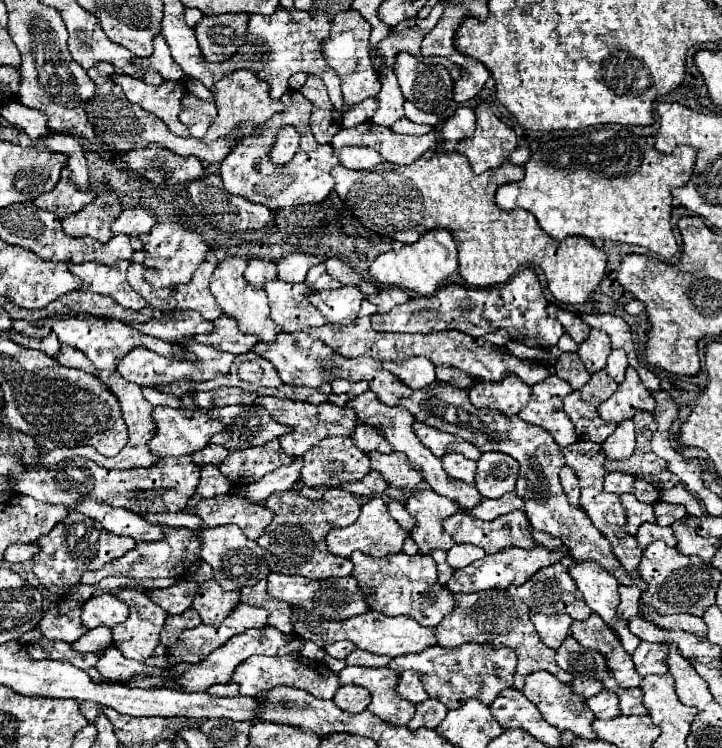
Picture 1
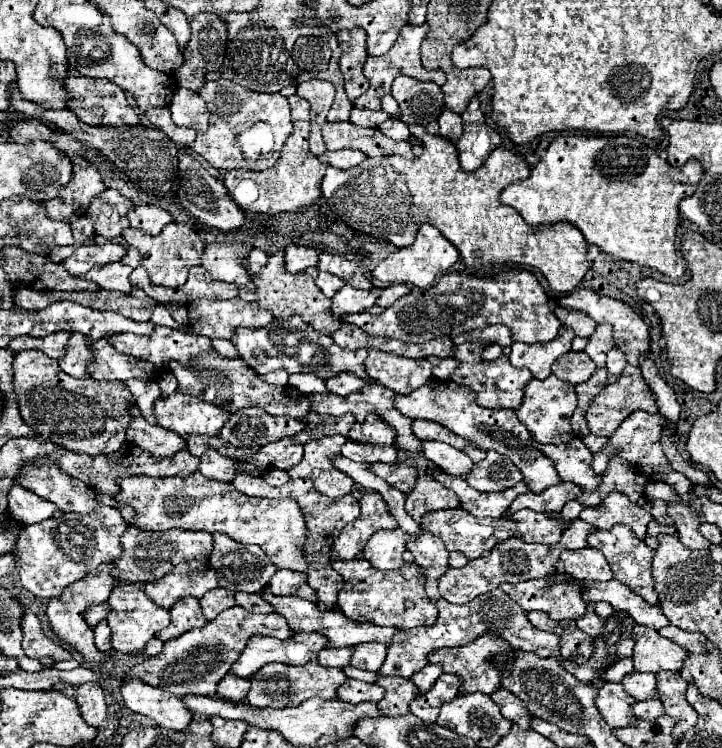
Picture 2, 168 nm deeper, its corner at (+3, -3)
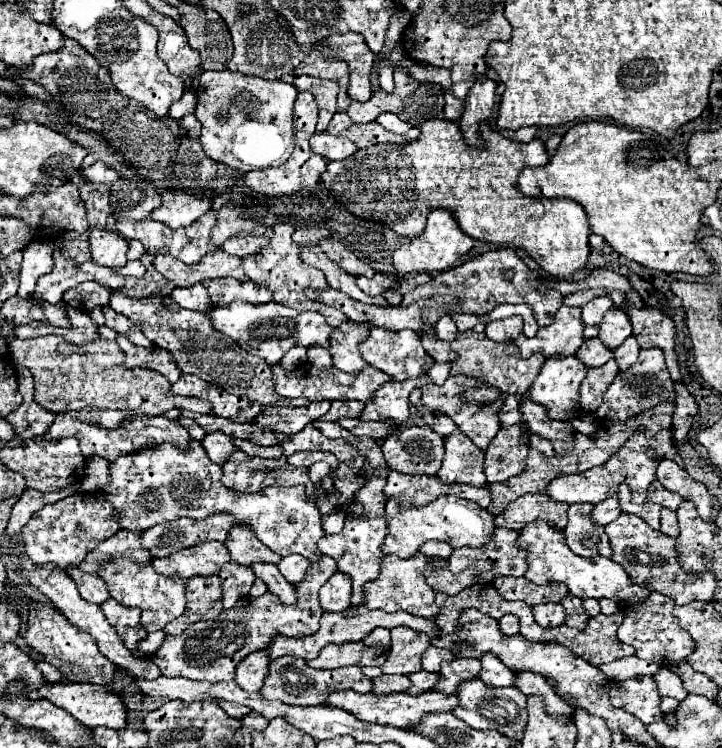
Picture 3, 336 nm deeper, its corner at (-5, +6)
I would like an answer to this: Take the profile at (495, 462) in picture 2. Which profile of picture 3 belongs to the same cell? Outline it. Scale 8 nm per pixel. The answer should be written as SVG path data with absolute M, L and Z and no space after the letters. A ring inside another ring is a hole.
M519 427L501 429L485 451L485 475L487 481L505 481L513 475L519 475L525 469L529 447L521 445Z

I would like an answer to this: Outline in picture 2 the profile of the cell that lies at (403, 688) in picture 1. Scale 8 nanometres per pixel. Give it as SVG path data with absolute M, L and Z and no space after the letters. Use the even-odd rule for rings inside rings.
M427 664L421 672L413 674L411 682L413 682L413 684L419 688L419 692L423 694L423 692L427 692L427 690L435 684L435 680L439 678L439 674L443 674L443 666L441 666L441 664Z

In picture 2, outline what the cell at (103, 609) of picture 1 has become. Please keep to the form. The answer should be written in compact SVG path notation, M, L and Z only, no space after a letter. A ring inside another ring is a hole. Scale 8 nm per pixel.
M103 602L103 604L93 604L87 612L85 612L85 622L91 626L91 628L95 628L97 624L99 624L99 620L103 620L107 614L111 612L111 606L107 604L107 602Z

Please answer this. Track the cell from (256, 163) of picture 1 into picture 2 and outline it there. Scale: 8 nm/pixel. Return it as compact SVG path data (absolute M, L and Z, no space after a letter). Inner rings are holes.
M291 96L291 118L293 118L293 136L283 146L281 158L277 164L265 172L249 172L249 170L229 170L223 178L223 184L229 190L229 196L233 202L247 210L247 212L259 212L259 214L277 214L287 210L297 210L303 206L313 204L321 196L321 180L325 174L325 164L319 162L317 156L309 152L309 102Z

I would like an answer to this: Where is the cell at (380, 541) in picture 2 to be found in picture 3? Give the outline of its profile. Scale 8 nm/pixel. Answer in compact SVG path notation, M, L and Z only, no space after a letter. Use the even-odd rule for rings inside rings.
M439 497L431 505L417 509L399 509L395 501L389 501L385 507L387 519L387 537L383 543L383 553L409 559L425 541L445 541L451 547L483 547L493 539L495 523L493 515L479 507L477 503L463 501L459 497Z

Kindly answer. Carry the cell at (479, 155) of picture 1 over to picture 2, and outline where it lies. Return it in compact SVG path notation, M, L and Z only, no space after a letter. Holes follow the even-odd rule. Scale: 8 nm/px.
M477 96L471 100L469 108L461 116L463 116L463 134L457 140L455 148L459 152L461 168L465 172L475 172L487 160L487 156L497 146L501 146L501 134L485 124L485 116L479 110Z

